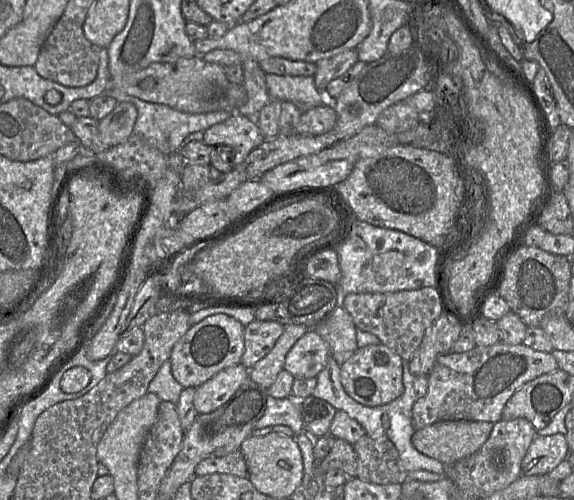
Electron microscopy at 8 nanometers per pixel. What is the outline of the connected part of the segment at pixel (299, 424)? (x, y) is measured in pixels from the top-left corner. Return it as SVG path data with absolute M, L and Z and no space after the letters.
M268 395L264 415L257 421L254 429L275 425L290 427L295 433L295 439L303 433L304 424L299 411L299 401L291 396L278 399Z

